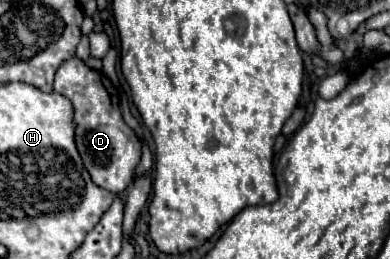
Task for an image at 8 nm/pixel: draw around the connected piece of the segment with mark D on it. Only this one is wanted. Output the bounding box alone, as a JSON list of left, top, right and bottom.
[54,57,142,193]

